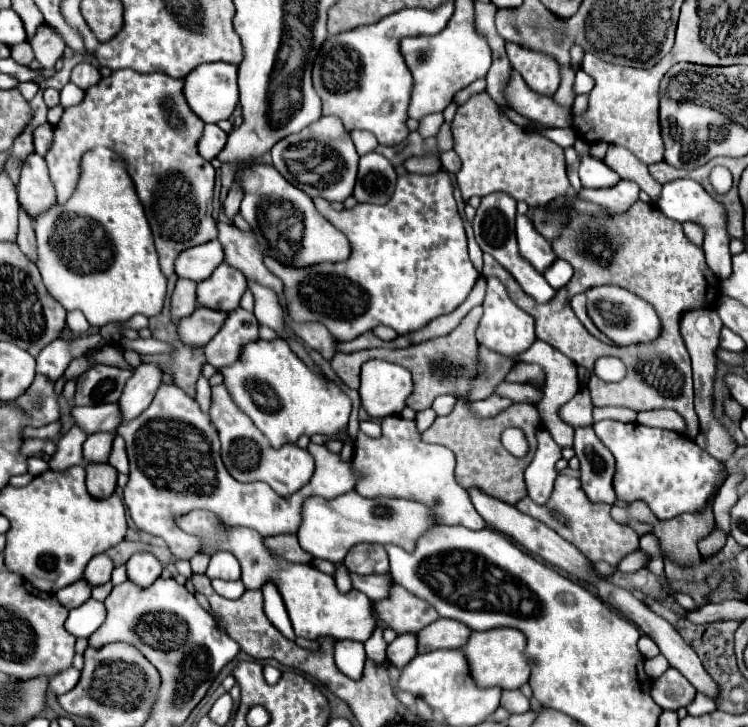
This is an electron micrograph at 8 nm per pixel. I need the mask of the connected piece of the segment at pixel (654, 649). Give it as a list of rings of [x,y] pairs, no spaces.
[[[646,635],[640,637],[637,645],[640,653],[646,659],[649,659],[649,656],[655,656],[655,654],[660,653],[658,646]]]

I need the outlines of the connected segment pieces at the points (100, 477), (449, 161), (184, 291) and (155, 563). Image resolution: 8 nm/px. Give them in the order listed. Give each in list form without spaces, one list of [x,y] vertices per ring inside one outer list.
[[[86,463],[86,487],[96,499],[106,499],[116,489],[118,471],[110,463]]]
[[[450,150],[440,154],[440,162],[442,167],[449,173],[456,174],[460,171],[460,157],[456,151]]]
[[[178,279],[174,295],[172,295],[172,317],[182,319],[196,309],[196,281]]]
[[[138,551],[128,559],[126,569],[130,581],[140,583],[140,587],[150,587],[150,583],[154,583],[154,579],[160,577],[162,563],[152,553]]]

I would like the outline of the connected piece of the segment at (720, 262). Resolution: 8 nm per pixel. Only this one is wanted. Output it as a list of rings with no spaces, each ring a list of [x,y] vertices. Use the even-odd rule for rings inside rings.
[[[678,179],[672,183],[666,183],[660,195],[660,203],[656,203],[658,209],[670,217],[676,219],[680,223],[684,221],[692,221],[696,225],[700,225],[704,229],[704,255],[706,255],[706,263],[708,267],[714,271],[714,275],[718,275],[718,279],[726,279],[730,277],[732,271],[732,263],[730,263],[730,251],[728,251],[728,243],[730,243],[730,233],[728,233],[728,215],[726,215],[726,207],[716,201],[700,183],[692,181],[692,179]]]

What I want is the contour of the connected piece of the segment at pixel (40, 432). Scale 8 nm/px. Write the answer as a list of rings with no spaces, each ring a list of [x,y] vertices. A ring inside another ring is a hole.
[[[54,421],[54,423],[50,423],[46,427],[40,427],[40,429],[26,429],[26,435],[38,437],[38,439],[54,439],[60,433],[60,427],[62,427],[62,423]]]

